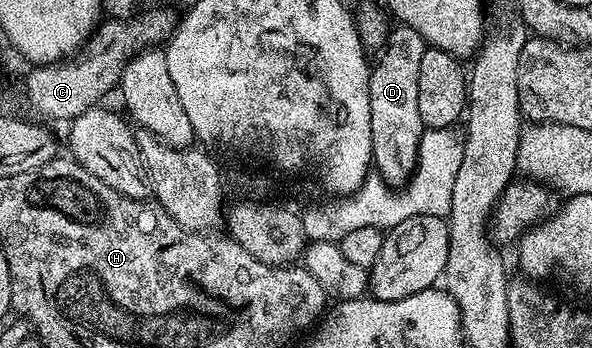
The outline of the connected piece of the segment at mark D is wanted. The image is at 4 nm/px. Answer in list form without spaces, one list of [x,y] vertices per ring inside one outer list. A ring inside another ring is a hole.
[[[397,24],[389,32],[384,48],[379,50],[380,58],[374,61],[368,75],[372,164],[381,179],[393,187],[403,186],[412,177],[425,131],[422,115],[418,115],[418,70],[425,48],[418,31]]]

